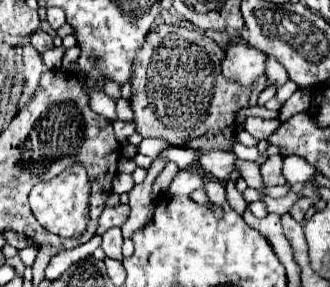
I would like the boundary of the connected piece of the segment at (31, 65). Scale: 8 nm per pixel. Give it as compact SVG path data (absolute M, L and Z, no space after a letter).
M31 44L25 46L23 62L25 62L25 88L23 88L23 96L21 96L19 108L25 102L29 102L29 98L33 98L35 88L39 84L39 76L43 74L43 58L41 58L41 54Z

